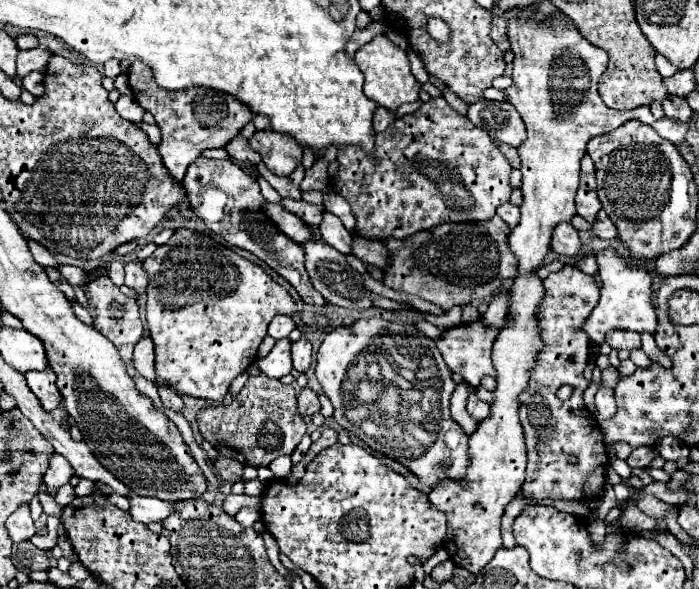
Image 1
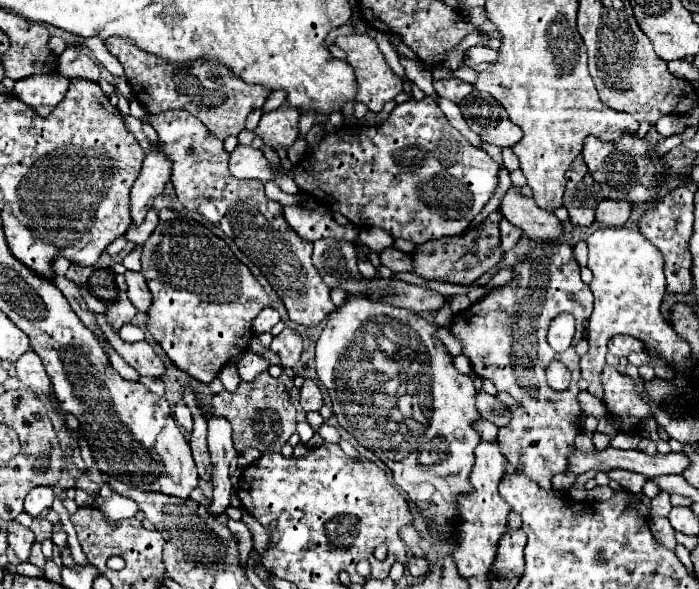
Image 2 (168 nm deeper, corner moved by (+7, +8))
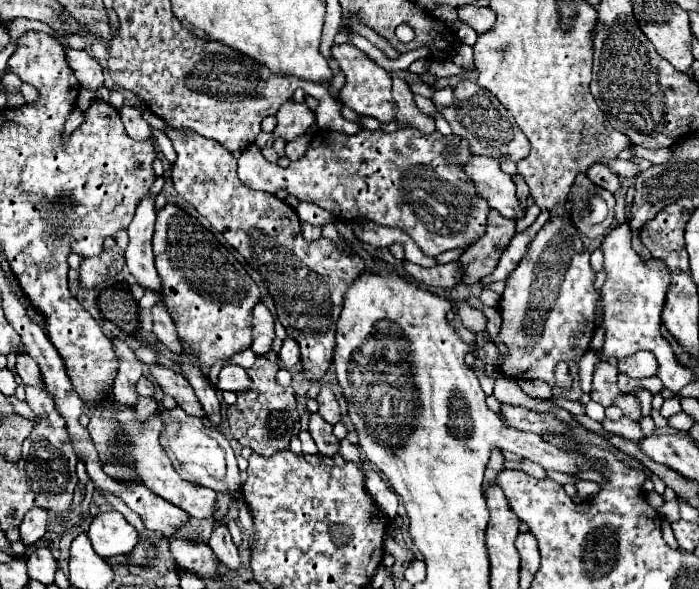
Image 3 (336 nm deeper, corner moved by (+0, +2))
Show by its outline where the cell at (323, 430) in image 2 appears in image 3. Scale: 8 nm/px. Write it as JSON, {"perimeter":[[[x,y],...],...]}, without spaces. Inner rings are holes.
{"perimeter":[[[342,439],[340,441],[340,455],[346,459],[346,461],[354,461],[354,463],[358,463],[358,467],[364,471],[364,475],[366,475],[366,469],[362,467],[362,459],[360,459],[360,451],[358,451],[358,447],[356,445],[352,445],[348,439]]]}

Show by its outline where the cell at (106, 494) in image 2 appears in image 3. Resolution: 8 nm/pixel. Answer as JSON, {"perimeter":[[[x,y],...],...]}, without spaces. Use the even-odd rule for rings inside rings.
{"perimeter":[[[108,511],[94,517],[88,539],[92,541],[94,551],[102,559],[108,559],[132,551],[138,543],[138,531],[118,511]]]}

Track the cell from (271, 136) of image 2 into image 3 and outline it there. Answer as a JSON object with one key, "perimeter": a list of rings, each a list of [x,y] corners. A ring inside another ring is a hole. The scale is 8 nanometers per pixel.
{"perimeter":[[[292,99],[278,109],[276,119],[278,125],[274,129],[274,137],[284,137],[286,141],[300,137],[316,121],[314,111],[310,111],[306,103],[296,103]]]}

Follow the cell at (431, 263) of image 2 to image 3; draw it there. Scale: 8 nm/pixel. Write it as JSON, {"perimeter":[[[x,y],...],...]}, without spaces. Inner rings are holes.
{"perimeter":[[[494,209],[490,211],[486,233],[460,257],[464,269],[464,283],[482,281],[496,269],[502,251],[508,247],[510,239],[514,237],[514,231],[516,231],[516,221],[502,217]]]}

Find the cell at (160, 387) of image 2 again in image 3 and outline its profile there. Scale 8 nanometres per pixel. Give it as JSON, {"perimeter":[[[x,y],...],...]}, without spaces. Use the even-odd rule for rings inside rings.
{"perimeter":[[[140,377],[140,381],[136,383],[136,393],[142,395],[142,397],[152,397],[154,391],[156,391],[154,383],[150,379],[146,379],[146,377]]]}

